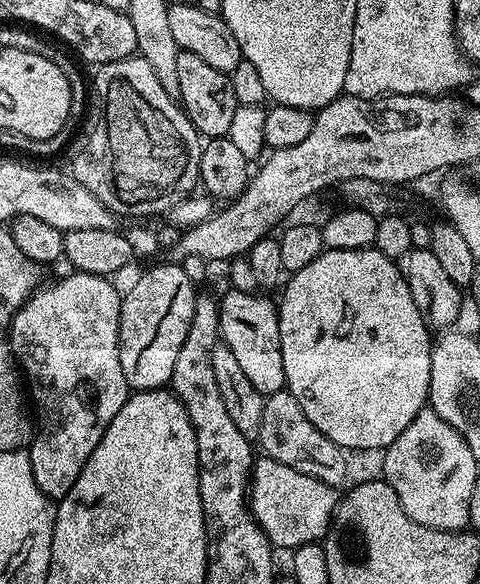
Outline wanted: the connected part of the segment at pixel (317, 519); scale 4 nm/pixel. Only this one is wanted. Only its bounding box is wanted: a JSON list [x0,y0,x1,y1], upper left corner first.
[248,455,340,551]

